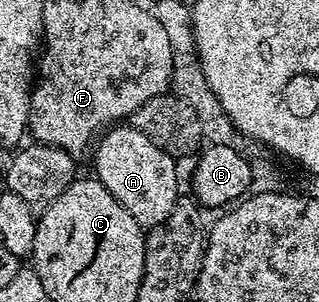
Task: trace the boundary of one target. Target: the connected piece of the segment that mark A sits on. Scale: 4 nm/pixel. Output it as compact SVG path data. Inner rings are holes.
M116 124L98 139L94 150L94 177L144 231L152 230L173 212L181 198L179 170L175 167L178 165L176 159L163 152L148 136L130 124Z

